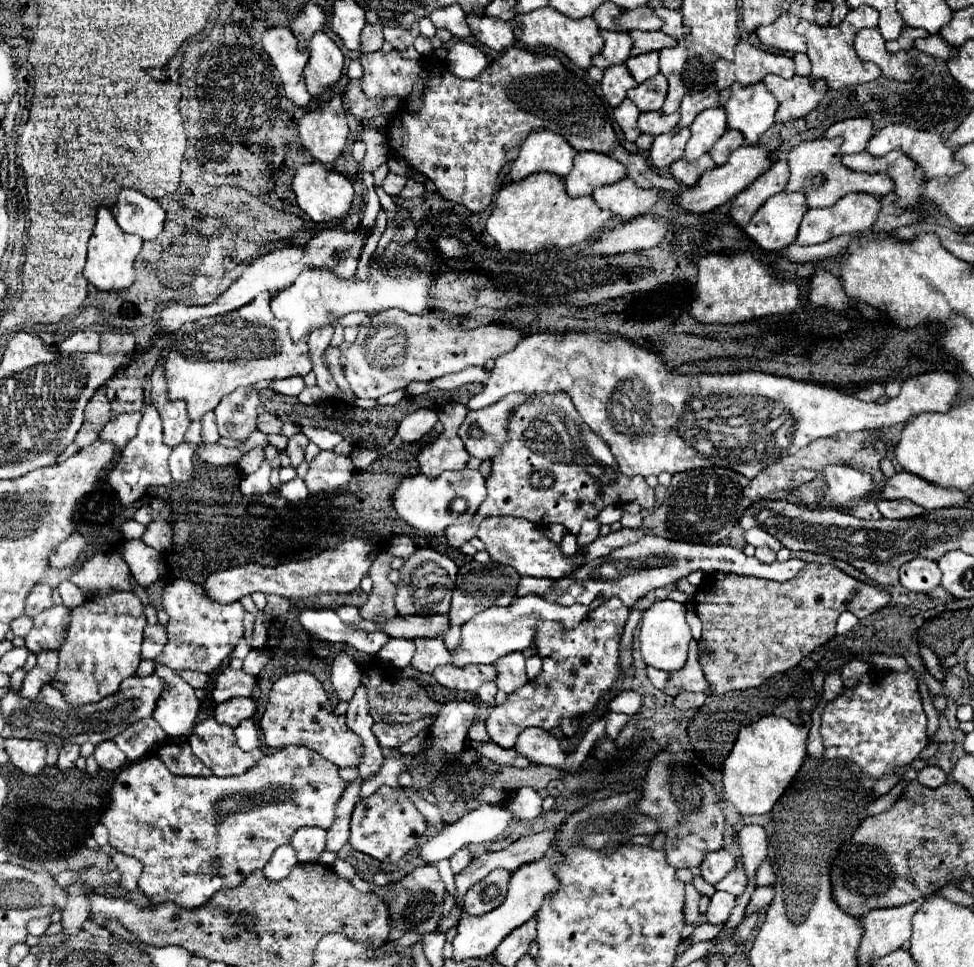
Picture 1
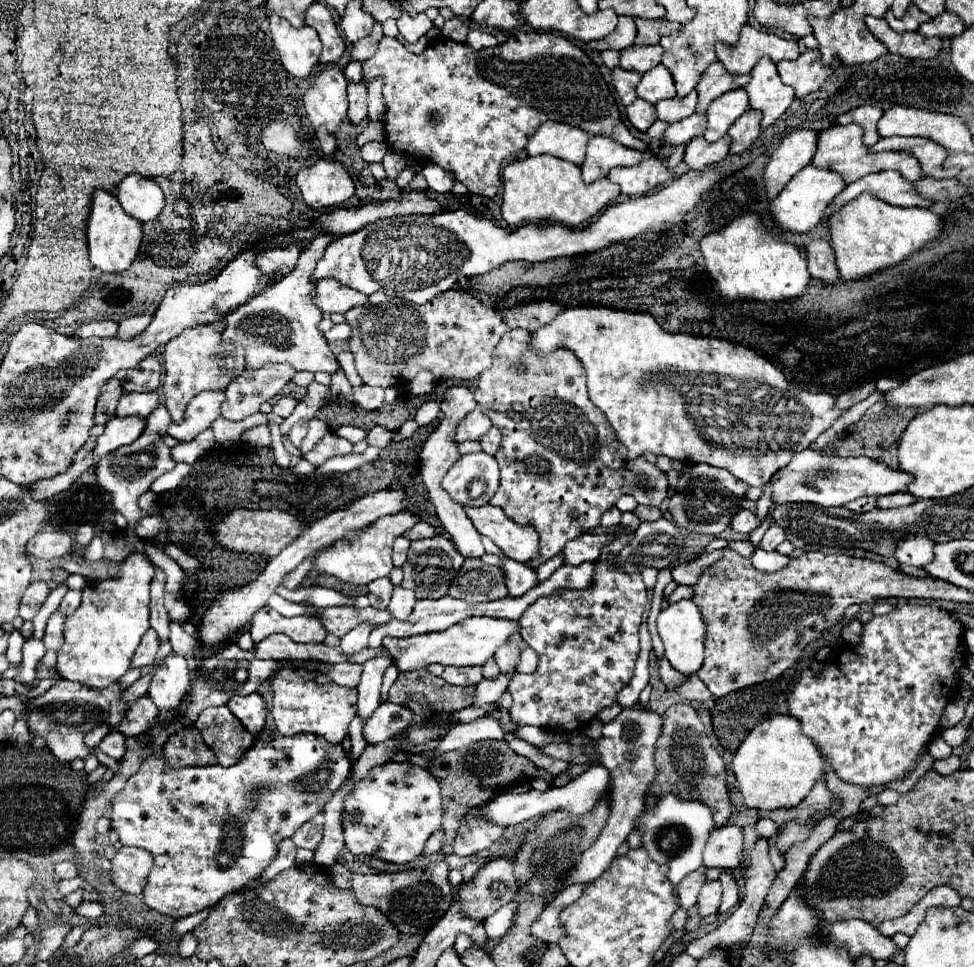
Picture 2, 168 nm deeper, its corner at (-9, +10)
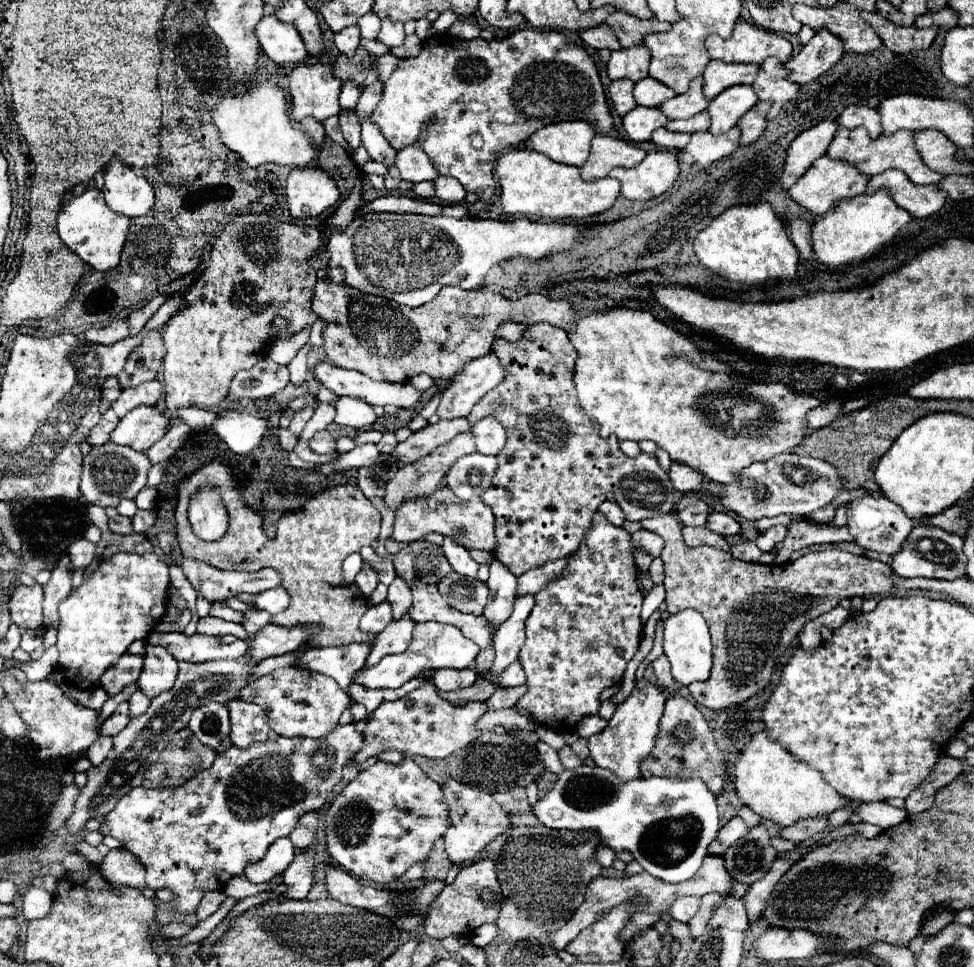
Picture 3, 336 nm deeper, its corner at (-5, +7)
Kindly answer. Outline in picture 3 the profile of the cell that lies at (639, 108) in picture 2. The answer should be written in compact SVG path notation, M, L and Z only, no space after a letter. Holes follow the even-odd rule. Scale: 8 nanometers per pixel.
M637 106L623 118L623 128L633 142L647 142L651 140L653 130L665 126L667 122L669 120L665 118L665 114L661 114L659 108Z

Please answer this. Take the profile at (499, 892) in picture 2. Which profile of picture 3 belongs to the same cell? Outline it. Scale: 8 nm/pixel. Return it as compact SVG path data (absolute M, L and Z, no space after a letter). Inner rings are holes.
M479 860L469 866L463 866L455 878L453 884L447 884L441 894L433 900L433 906L429 906L429 914L425 918L425 932L427 936L435 940L443 940L451 934L459 936L471 936L475 928L483 924L491 924L497 920L501 910L501 888L499 880L495 876L495 862L491 860Z

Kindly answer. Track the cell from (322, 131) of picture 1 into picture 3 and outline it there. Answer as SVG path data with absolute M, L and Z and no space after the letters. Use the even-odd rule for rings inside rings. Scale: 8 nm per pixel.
M299 64L289 74L289 114L297 122L305 116L323 122L325 118L339 114L339 92L341 82L333 78L329 64Z

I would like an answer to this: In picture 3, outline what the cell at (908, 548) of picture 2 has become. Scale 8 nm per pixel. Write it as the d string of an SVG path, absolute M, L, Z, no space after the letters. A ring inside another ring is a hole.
M875 496L855 498L855 500L849 500L845 506L847 506L849 534L853 536L853 542L865 550L895 554L915 526L915 522L905 516L901 506L897 506L895 502L891 502L883 496L879 496L879 498L875 498Z

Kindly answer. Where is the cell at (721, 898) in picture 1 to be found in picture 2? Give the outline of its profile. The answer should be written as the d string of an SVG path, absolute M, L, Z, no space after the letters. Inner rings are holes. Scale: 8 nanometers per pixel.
M707 881L699 893L699 915L707 917L719 911L719 903L723 899L721 883L719 881Z

